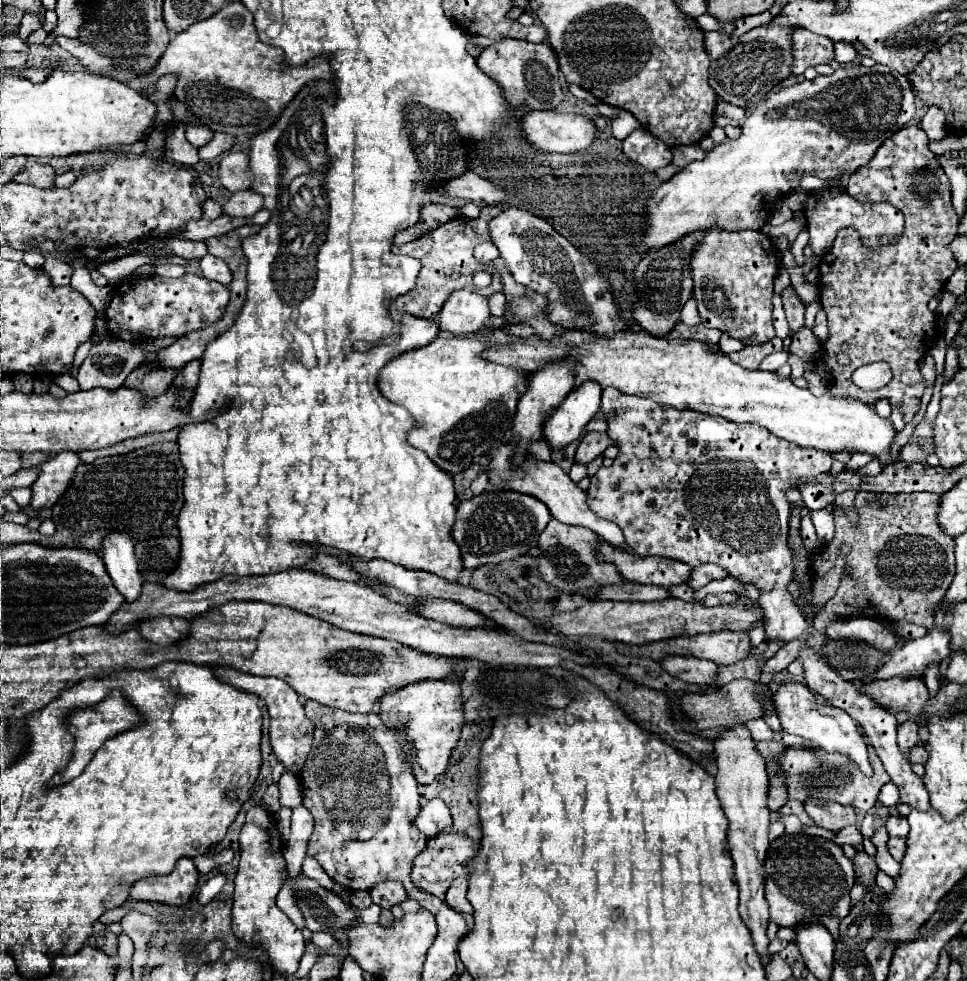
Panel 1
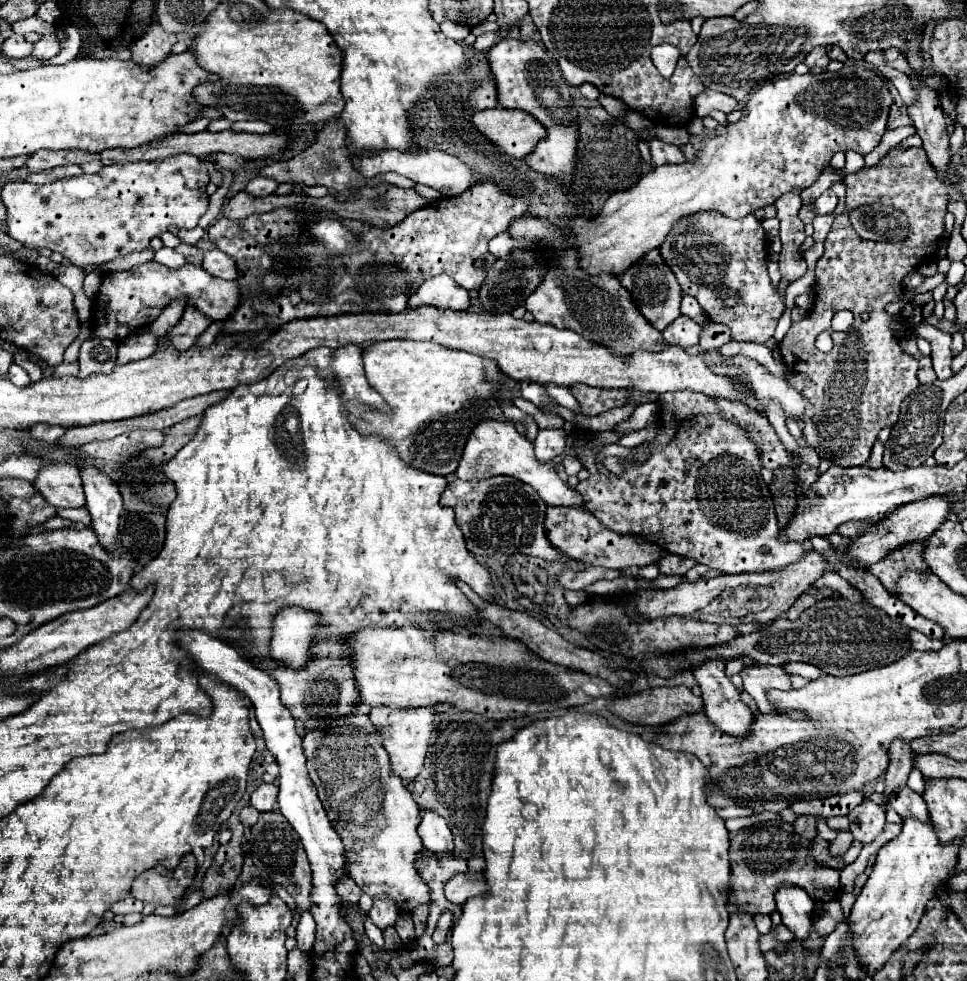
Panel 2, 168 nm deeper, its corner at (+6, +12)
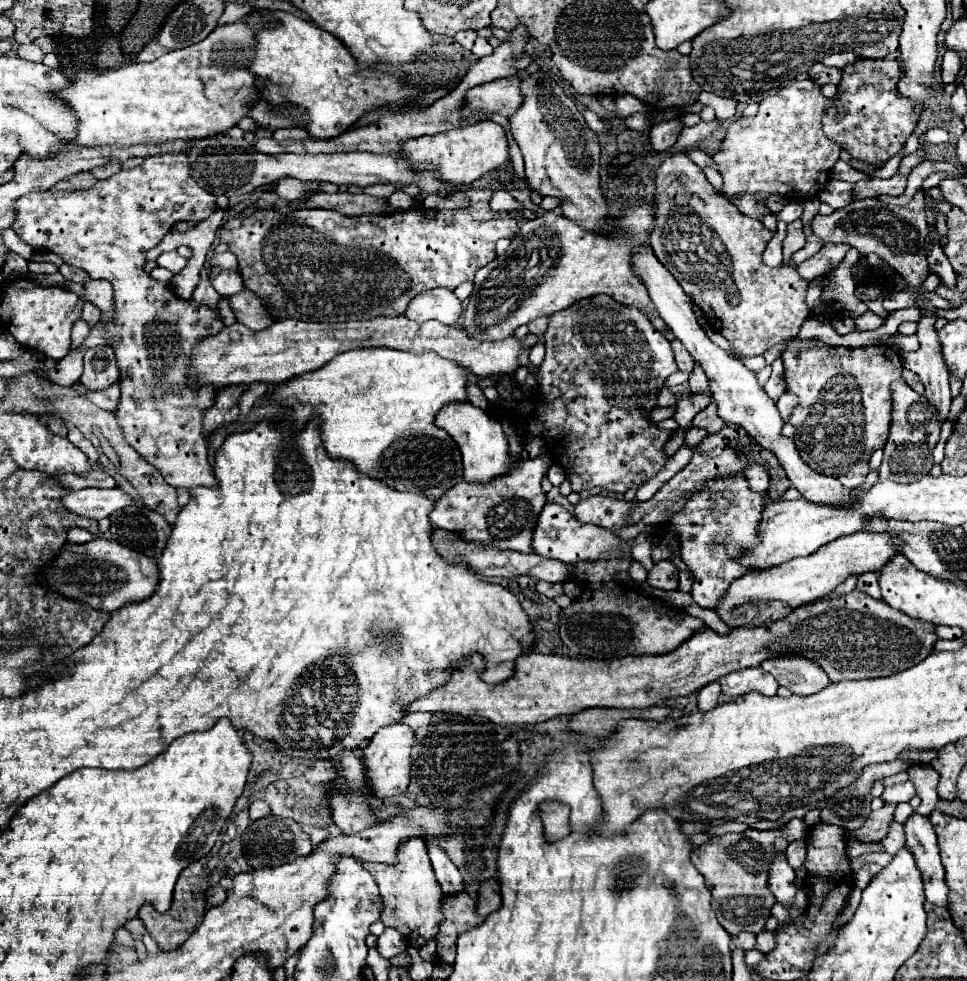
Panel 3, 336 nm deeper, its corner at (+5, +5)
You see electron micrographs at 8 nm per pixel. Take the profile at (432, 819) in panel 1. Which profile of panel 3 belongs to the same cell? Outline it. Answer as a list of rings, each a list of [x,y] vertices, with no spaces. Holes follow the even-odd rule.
[[[427,841],[427,849],[429,849],[429,857],[431,857],[431,863],[433,863],[433,869],[435,869],[435,875],[437,875],[437,881],[441,885],[441,891],[443,895],[451,895],[455,891],[463,891],[463,877],[457,869],[455,863],[451,863],[449,855],[439,847],[435,845],[435,841]]]

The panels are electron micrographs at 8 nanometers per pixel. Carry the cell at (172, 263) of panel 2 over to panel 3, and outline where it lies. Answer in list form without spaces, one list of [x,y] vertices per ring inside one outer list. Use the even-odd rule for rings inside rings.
[[[177,251],[161,253],[161,255],[159,255],[159,259],[157,259],[157,265],[159,265],[159,267],[169,269],[171,273],[179,273],[179,271],[183,271],[183,267],[187,265],[187,259],[185,259],[185,257],[181,257]]]

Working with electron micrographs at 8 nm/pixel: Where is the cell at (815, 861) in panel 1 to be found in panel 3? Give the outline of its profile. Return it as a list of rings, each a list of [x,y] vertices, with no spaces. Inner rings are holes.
[[[727,833],[693,851],[691,861],[705,877],[705,883],[713,895],[711,907],[729,935],[737,935],[741,931],[761,933],[765,929],[775,903],[775,897],[769,891],[769,865],[777,855],[785,853],[787,845],[789,841],[781,835],[775,837],[771,845],[763,847],[741,833]]]

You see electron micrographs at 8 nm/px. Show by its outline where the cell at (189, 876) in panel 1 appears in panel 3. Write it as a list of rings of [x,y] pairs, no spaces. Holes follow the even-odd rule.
[[[201,861],[191,863],[189,867],[185,867],[177,879],[175,885],[175,893],[173,893],[173,905],[169,911],[159,913],[155,911],[153,905],[145,903],[139,909],[139,917],[145,923],[147,931],[155,937],[159,947],[175,947],[175,943],[183,943],[183,939],[187,939],[187,933],[183,931],[191,931],[191,927],[195,927],[195,923],[199,923],[199,915],[203,915],[203,893],[207,889],[207,877],[205,877],[205,865]]]

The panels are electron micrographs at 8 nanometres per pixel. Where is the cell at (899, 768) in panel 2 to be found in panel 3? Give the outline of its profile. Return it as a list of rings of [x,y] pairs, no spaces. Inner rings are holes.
[[[885,803],[881,809],[873,811],[867,821],[863,823],[863,827],[857,831],[857,841],[863,843],[871,843],[871,841],[879,841],[883,839],[883,835],[887,835],[887,827],[893,821],[893,813],[895,813],[895,803]]]

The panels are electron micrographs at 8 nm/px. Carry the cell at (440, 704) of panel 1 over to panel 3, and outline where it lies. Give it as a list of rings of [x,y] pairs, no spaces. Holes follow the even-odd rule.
[[[405,723],[387,725],[371,737],[371,743],[363,749],[363,761],[367,767],[371,789],[377,797],[393,797],[393,795],[405,793],[411,779],[411,747],[413,745],[415,745],[415,733]]]

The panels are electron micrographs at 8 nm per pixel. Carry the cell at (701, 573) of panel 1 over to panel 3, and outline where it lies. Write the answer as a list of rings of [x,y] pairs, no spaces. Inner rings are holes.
[[[663,559],[659,561],[647,575],[647,583],[651,587],[663,589],[663,591],[675,591],[677,589],[677,567],[673,561]]]

